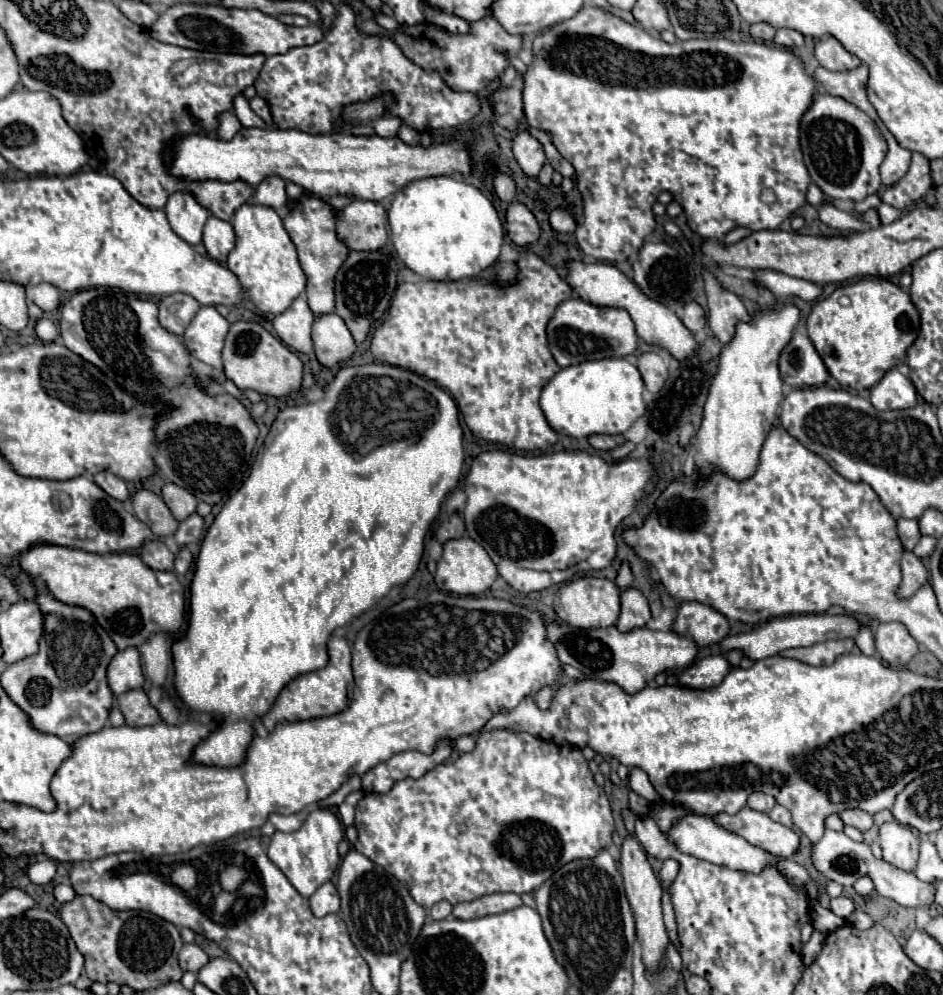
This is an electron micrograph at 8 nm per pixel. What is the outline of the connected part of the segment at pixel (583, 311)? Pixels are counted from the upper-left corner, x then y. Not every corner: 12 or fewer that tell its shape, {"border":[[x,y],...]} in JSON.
{"border":[[563,301],[547,325],[557,365],[627,357],[627,311]]}

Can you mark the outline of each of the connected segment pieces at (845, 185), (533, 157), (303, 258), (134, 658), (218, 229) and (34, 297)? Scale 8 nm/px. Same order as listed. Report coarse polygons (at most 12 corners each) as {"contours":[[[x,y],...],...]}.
{"contours":[[[823,93],[801,149],[829,199],[879,191],[887,143],[849,101]],[[523,129],[513,139],[519,167],[537,177],[545,163],[543,145]],[[301,197],[283,219],[315,315],[335,311],[333,279],[349,253],[335,211]],[[119,651],[109,663],[109,687],[119,697],[143,687],[139,651]],[[211,215],[203,245],[211,259],[225,265],[235,247],[231,223]],[[51,283],[27,289],[27,297],[43,311],[59,307],[61,291]]]}

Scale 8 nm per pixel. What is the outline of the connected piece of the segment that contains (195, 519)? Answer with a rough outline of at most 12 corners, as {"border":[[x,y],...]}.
{"border":[[197,513],[179,523],[175,543],[185,547],[197,543],[203,519]]}

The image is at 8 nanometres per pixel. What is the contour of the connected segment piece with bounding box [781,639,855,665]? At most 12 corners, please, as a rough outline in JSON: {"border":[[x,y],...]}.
{"border":[[853,639],[781,651],[807,665],[831,665],[855,647]]}

